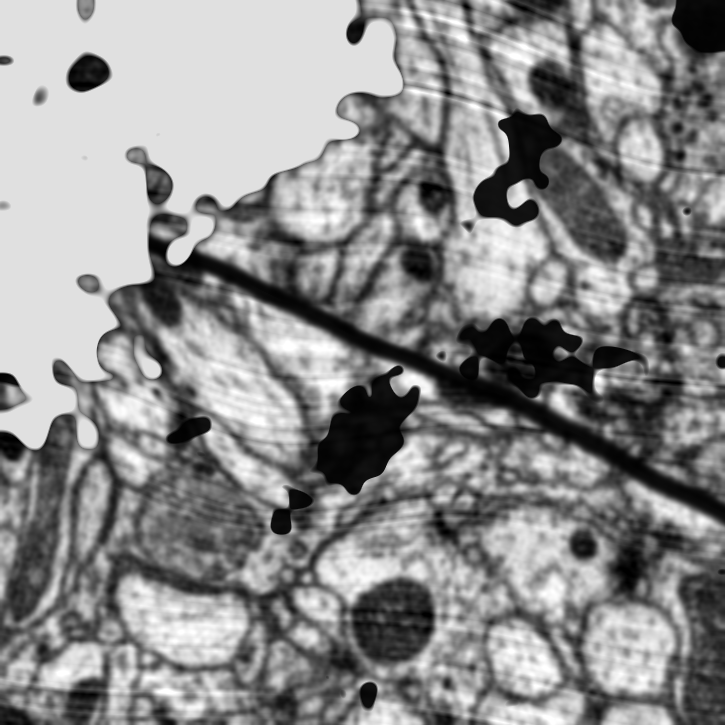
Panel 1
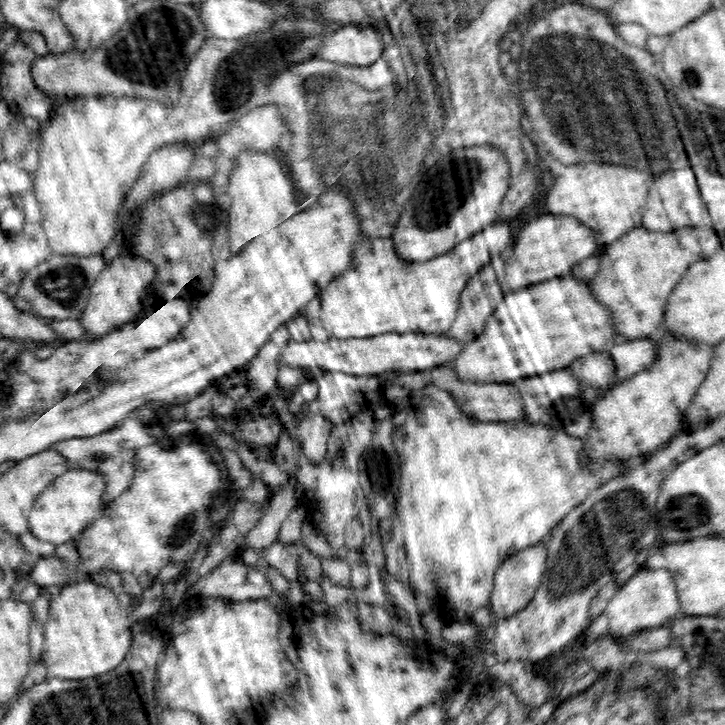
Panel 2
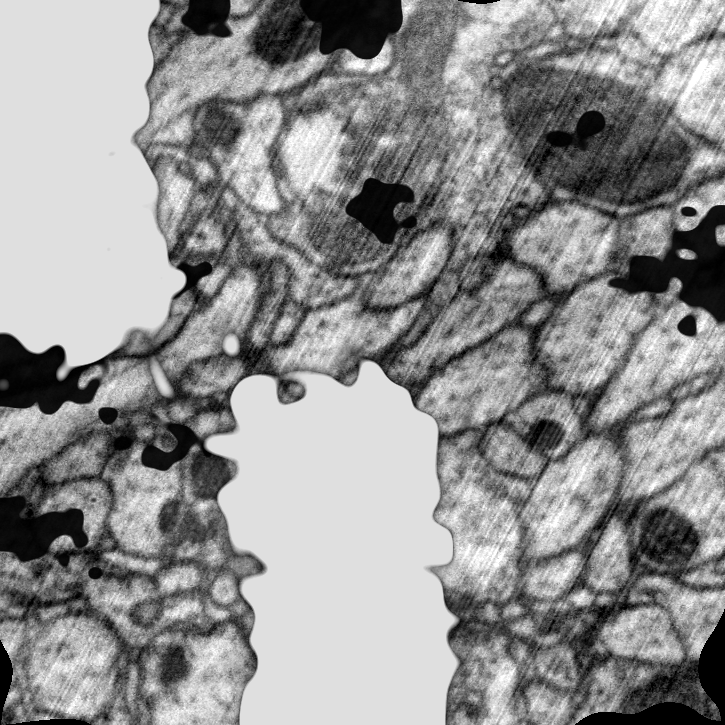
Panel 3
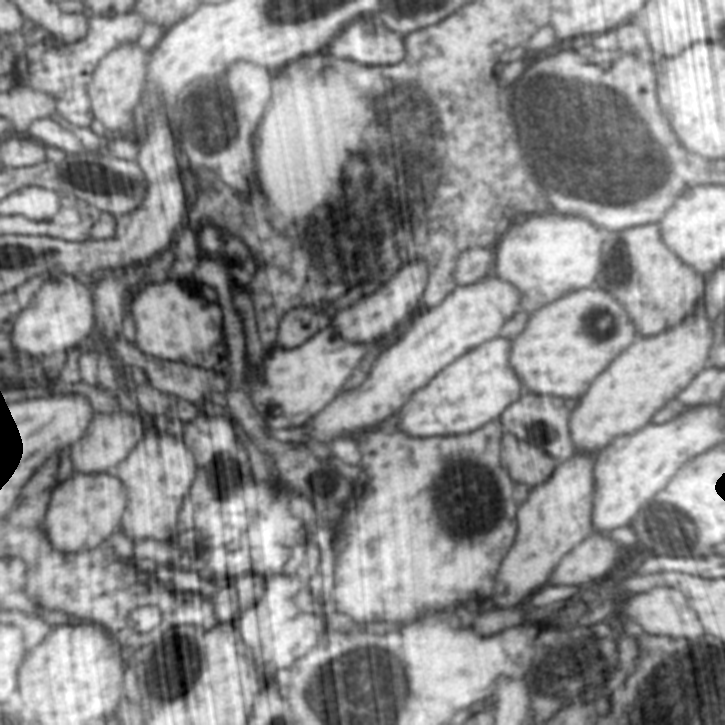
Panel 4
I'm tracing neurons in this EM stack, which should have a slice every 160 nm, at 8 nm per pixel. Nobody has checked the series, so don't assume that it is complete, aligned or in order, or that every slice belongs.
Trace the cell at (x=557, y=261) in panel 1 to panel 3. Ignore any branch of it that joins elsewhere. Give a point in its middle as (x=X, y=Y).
(x=548, y=579)

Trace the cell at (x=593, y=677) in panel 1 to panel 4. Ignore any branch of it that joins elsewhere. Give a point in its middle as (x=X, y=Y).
(x=71, y=681)

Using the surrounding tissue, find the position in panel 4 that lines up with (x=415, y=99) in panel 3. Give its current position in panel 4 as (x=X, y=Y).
(x=412, y=90)

